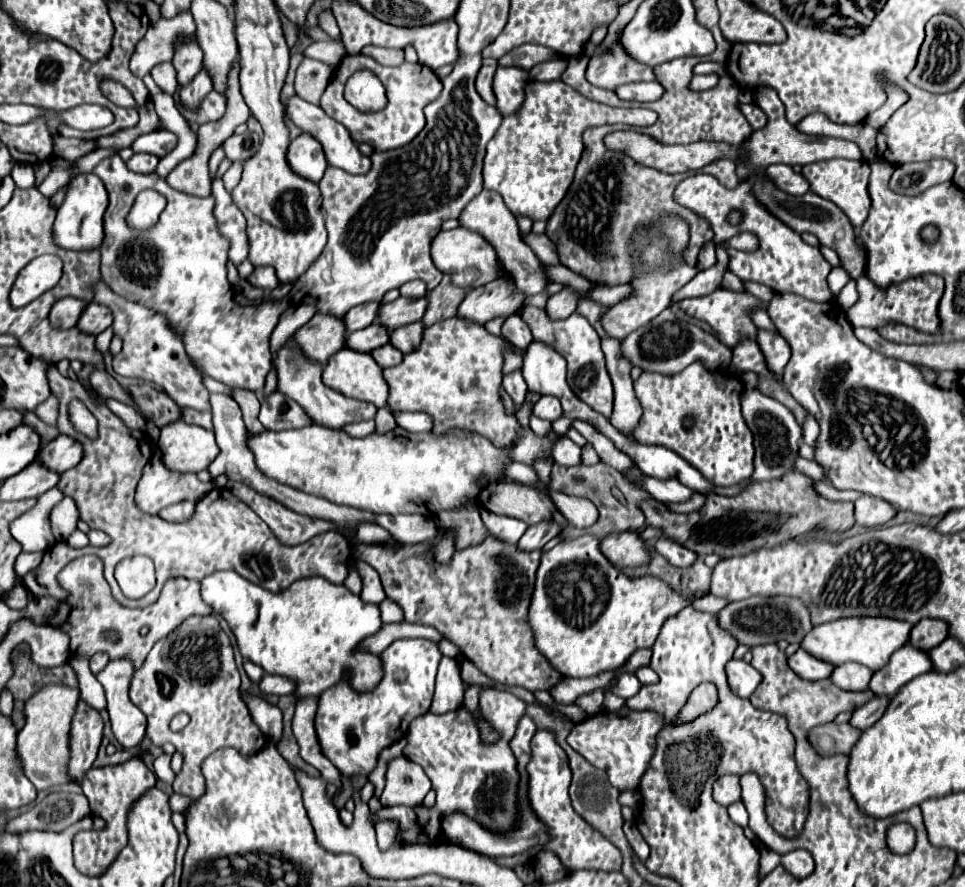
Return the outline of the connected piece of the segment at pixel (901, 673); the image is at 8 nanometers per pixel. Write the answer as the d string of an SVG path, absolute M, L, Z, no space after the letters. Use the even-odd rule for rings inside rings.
M905 644L897 652L893 652L893 656L885 668L881 668L873 674L869 688L873 694L891 698L899 692L899 688L903 684L907 684L915 676L925 674L929 670L933 670L929 654L911 644Z

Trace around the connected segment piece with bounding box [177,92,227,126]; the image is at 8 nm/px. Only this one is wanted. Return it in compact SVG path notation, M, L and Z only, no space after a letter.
M209 92L209 94L205 96L205 100L201 102L199 112L189 112L189 110L185 110L179 102L177 102L177 108L181 110L181 114L185 116L185 120L187 120L191 126L201 126L201 124L219 120L219 118L225 114L227 100L225 100L219 92Z

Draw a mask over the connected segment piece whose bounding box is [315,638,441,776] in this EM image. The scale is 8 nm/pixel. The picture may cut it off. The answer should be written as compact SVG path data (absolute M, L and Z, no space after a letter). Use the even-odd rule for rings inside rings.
M397 640L381 652L385 676L373 692L353 692L349 684L337 684L337 688L329 688L329 692L321 694L315 718L319 744L325 756L345 776L371 774L379 752L403 738L411 720L429 710L439 660L439 646L431 640Z

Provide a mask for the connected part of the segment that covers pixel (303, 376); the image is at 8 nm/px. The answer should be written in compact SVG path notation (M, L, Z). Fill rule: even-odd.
M295 336L287 338L287 342L277 352L273 364L275 364L275 372L277 372L277 390L281 394L289 396L293 402L301 404L301 408L305 408L305 412L317 424L327 426L327 428L341 428L343 424L349 424L349 422L361 422L361 420L373 420L375 418L375 412L377 412L375 404L355 400L355 398L347 398L341 392L323 384L323 380L321 380L323 366L317 364L317 360L309 360L299 350L299 346L295 342Z

